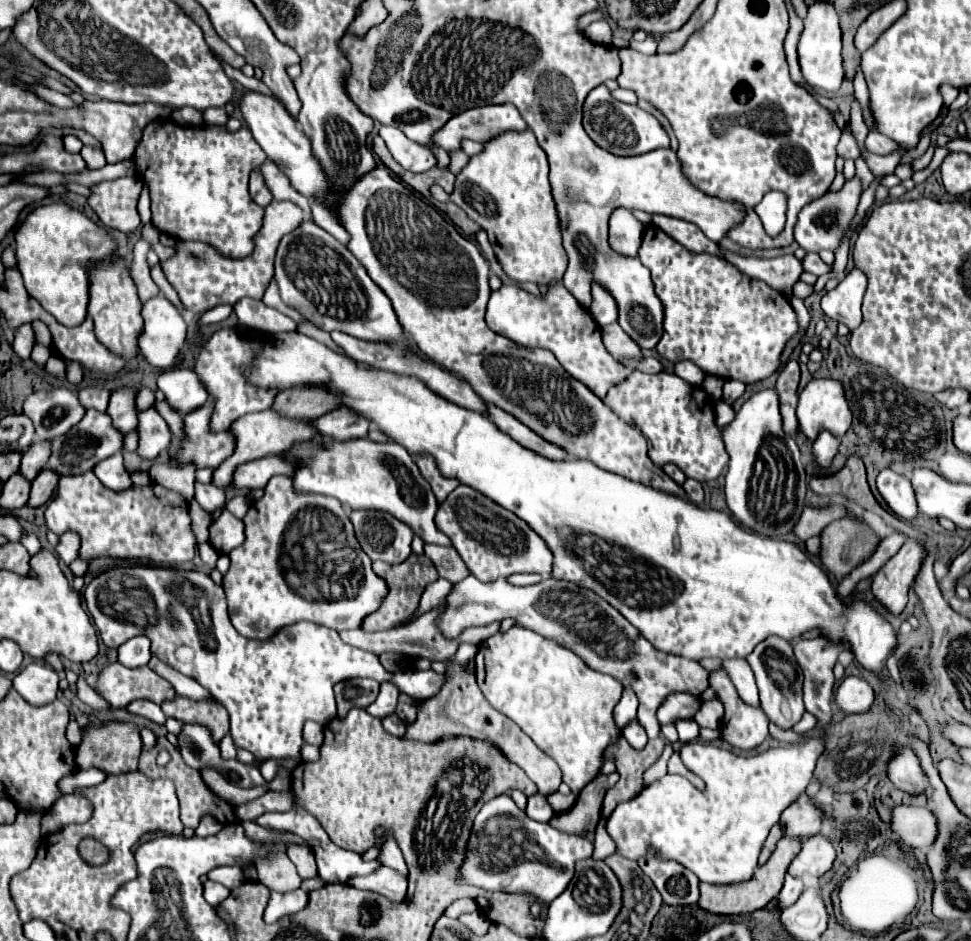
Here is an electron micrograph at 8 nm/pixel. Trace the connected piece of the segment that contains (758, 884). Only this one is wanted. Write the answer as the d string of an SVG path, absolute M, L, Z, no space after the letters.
M783 836L779 842L777 842L777 848L773 850L771 858L767 860L765 866L759 866L753 874L751 880L747 882L741 882L741 884L729 884L729 886L713 886L713 884L705 884L701 882L699 884L699 890L701 890L701 896L699 896L699 906L711 914L725 914L725 916L733 916L733 914L745 914L745 912L753 912L753 910L759 910L761 906L769 904L781 890L783 886L783 876L787 872L787 866L791 864L791 860L797 856L801 848L801 840L799 838L787 838Z

